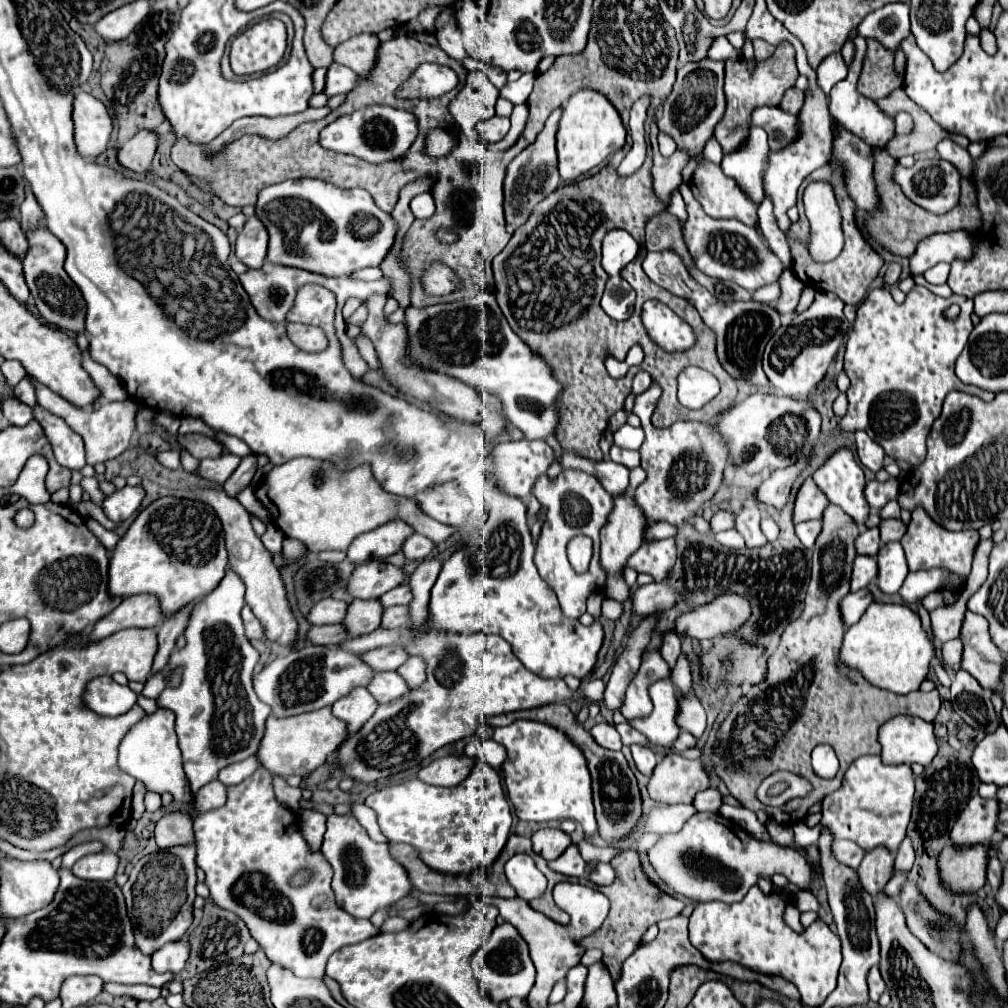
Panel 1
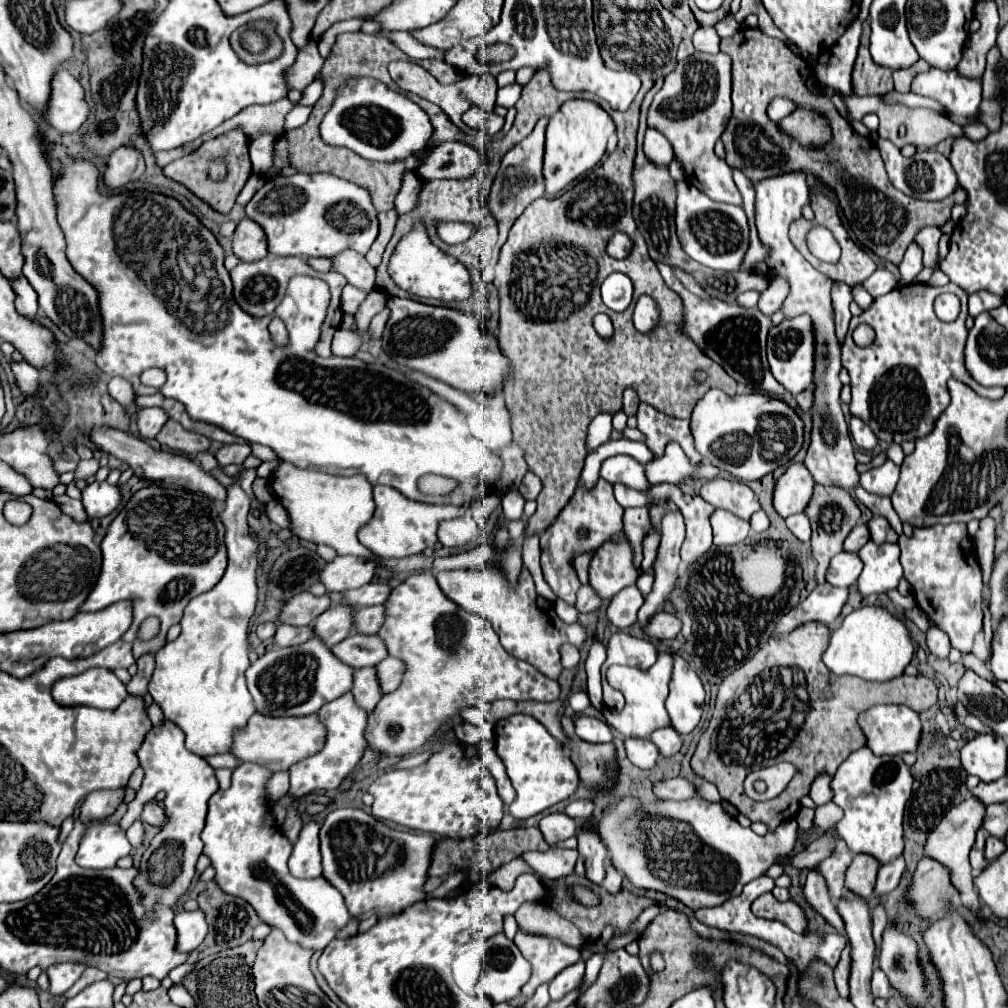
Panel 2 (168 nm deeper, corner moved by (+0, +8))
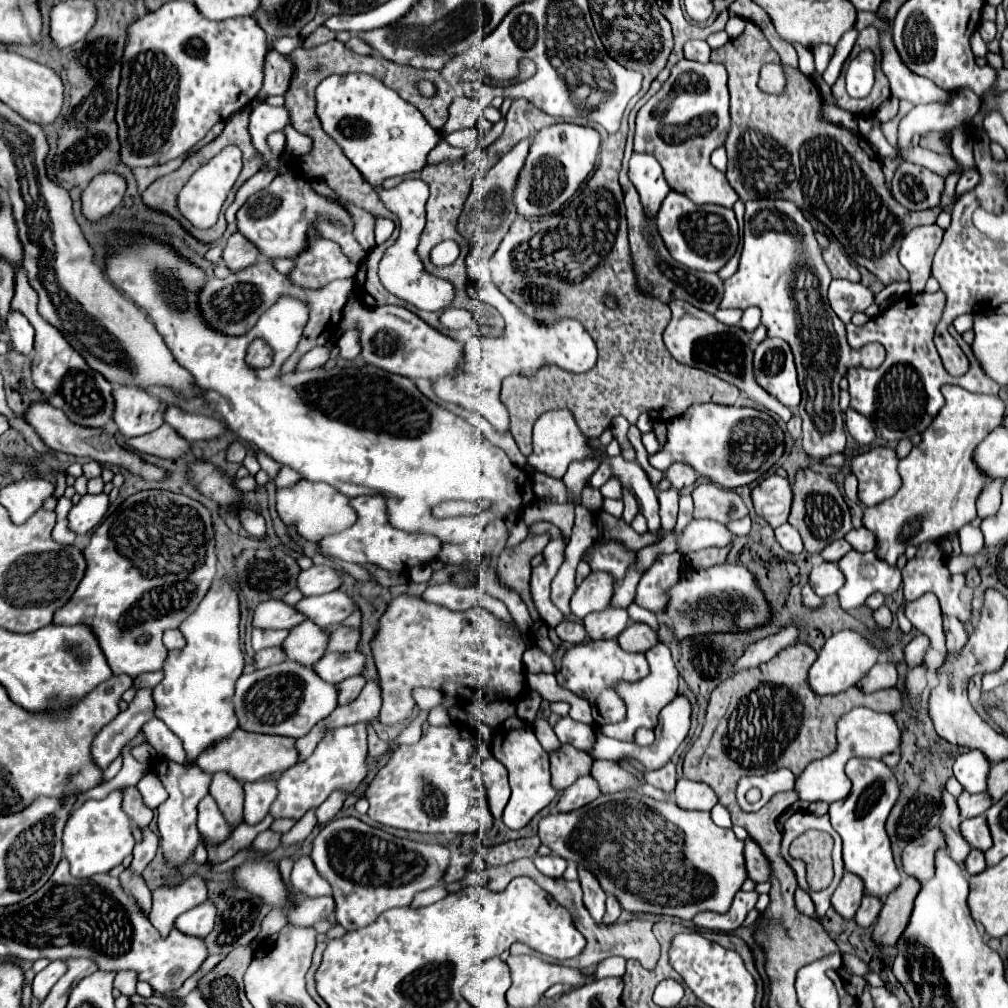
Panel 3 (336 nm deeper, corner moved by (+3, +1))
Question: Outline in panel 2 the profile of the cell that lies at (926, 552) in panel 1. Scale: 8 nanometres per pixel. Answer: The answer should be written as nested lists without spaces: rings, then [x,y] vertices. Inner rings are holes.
[[[947,524],[935,528],[913,528],[913,536],[899,536],[899,546],[905,578],[915,588],[919,608],[923,608],[937,626],[949,634],[953,648],[961,654],[969,654],[975,636],[983,632],[983,578],[967,526]]]

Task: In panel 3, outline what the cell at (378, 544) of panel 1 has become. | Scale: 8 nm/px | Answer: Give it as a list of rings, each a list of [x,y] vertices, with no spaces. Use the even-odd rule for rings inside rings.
[[[380,495],[356,497],[350,501],[350,507],[356,511],[356,523],[336,535],[326,535],[318,543],[318,549],[324,555],[336,557],[336,559],[342,559],[342,561],[348,561],[354,565],[376,565],[376,567],[392,571],[392,573],[406,573],[408,569],[412,569],[420,563],[430,563],[438,557],[440,547],[442,547],[442,541],[438,537],[406,533],[406,531],[394,529],[388,523],[384,497],[380,497]]]

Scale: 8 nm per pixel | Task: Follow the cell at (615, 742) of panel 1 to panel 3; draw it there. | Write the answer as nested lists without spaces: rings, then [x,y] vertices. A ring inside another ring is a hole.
[[[560,717],[554,725],[554,733],[562,743],[570,743],[580,751],[586,751],[594,743],[594,727],[574,721],[570,717]]]

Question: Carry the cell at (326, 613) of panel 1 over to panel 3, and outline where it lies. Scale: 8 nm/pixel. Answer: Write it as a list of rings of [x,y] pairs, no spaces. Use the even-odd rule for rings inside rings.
[[[270,599],[266,603],[260,603],[254,609],[252,627],[260,629],[292,629],[298,623],[302,623],[306,617],[300,615],[292,605],[286,605],[278,599]]]

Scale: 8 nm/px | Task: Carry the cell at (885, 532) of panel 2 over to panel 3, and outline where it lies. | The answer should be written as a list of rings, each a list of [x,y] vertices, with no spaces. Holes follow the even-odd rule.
[[[866,527],[848,531],[848,535],[844,535],[844,539],[852,545],[852,549],[856,549],[856,551],[860,551],[860,553],[874,551],[874,547],[876,547],[876,537],[874,537],[874,533],[870,533]]]

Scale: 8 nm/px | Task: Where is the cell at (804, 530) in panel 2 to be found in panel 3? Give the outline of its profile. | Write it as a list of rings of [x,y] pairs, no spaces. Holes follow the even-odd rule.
[[[784,523],[782,527],[774,529],[774,535],[776,535],[776,539],[778,539],[778,543],[782,545],[782,549],[784,549],[784,551],[794,553],[794,555],[802,553],[804,545],[802,545],[802,539],[800,539],[800,533],[798,533],[792,525]]]

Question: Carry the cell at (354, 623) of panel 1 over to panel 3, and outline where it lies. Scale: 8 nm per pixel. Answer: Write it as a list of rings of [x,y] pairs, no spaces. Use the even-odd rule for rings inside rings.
[[[304,621],[296,625],[290,635],[284,639],[282,647],[288,661],[296,661],[300,665],[314,665],[326,651],[328,635],[314,625],[312,621]]]

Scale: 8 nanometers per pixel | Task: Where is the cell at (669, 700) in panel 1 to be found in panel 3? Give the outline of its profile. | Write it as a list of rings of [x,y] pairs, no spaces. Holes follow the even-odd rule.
[[[658,643],[656,647],[650,647],[646,653],[646,661],[650,665],[650,673],[636,681],[636,683],[626,683],[626,685],[618,685],[618,693],[624,699],[626,707],[628,707],[628,715],[624,717],[624,721],[620,723],[612,723],[612,725],[604,725],[600,727],[600,731],[608,737],[620,739],[620,741],[632,741],[636,729],[646,727],[646,729],[654,729],[658,723],[658,713],[664,705],[668,705],[678,691],[678,669],[674,667],[674,661],[670,657],[670,649],[664,643]]]

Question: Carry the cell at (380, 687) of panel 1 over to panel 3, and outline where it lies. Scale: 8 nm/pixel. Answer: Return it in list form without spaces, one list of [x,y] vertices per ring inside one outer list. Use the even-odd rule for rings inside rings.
[[[356,675],[356,677],[348,677],[348,679],[340,681],[340,683],[336,685],[336,689],[338,689],[338,705],[352,703],[352,701],[360,695],[364,683],[366,683],[366,679],[360,677],[360,675]]]

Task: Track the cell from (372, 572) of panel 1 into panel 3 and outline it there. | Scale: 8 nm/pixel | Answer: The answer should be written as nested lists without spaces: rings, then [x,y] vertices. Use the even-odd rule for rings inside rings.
[[[312,565],[306,571],[300,571],[296,585],[304,595],[322,595],[338,589],[342,583],[338,571],[324,567],[324,565]]]

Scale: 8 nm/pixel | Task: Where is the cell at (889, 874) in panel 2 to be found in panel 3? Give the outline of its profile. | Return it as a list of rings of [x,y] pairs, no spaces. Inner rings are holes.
[[[864,897],[860,909],[858,909],[856,917],[854,917],[854,921],[856,921],[860,927],[872,927],[874,921],[876,921],[876,915],[880,913],[880,907],[882,907],[882,901],[880,901],[880,899]]]

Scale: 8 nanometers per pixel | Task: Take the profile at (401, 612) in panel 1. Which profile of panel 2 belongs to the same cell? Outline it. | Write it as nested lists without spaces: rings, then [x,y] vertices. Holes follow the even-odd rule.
[[[371,606],[371,608],[359,608],[355,612],[355,632],[359,634],[377,634],[385,620],[385,608],[383,606]]]

